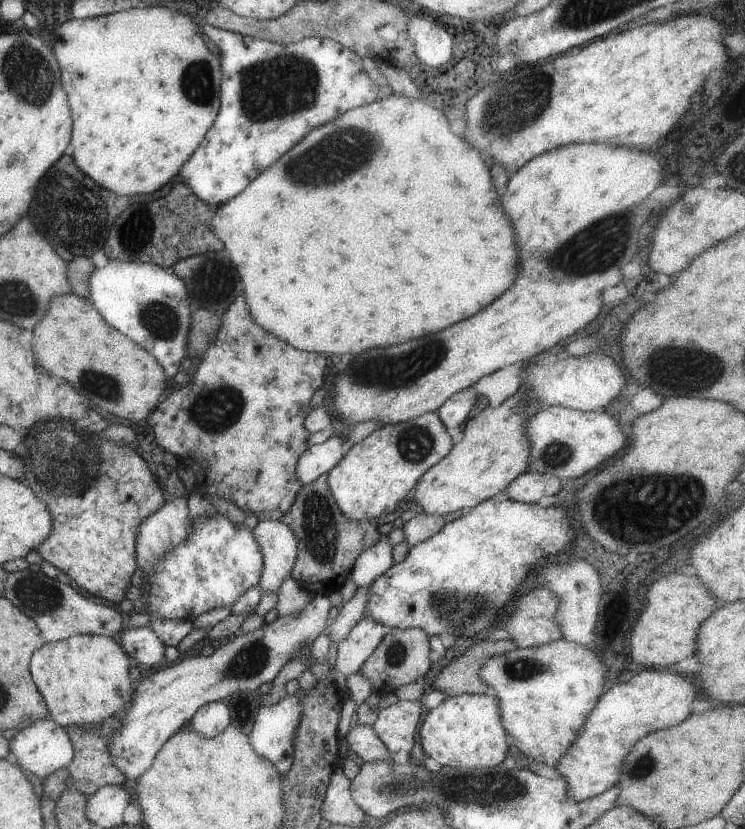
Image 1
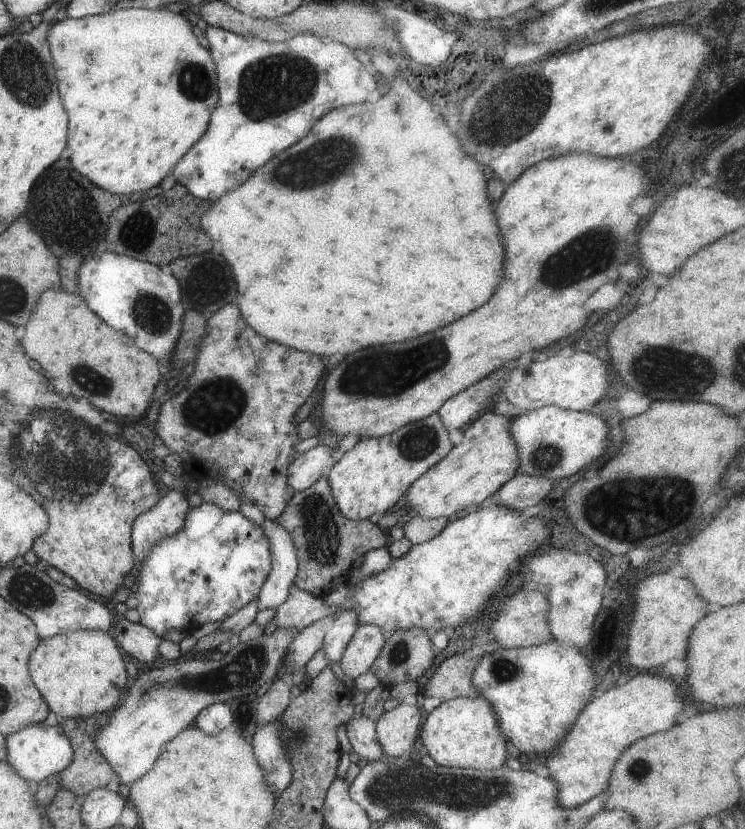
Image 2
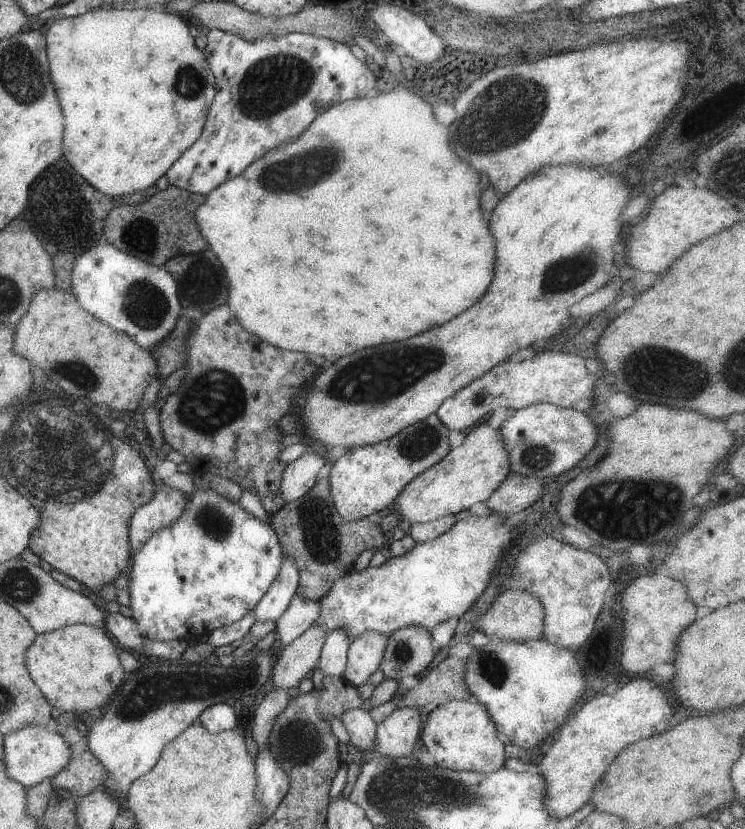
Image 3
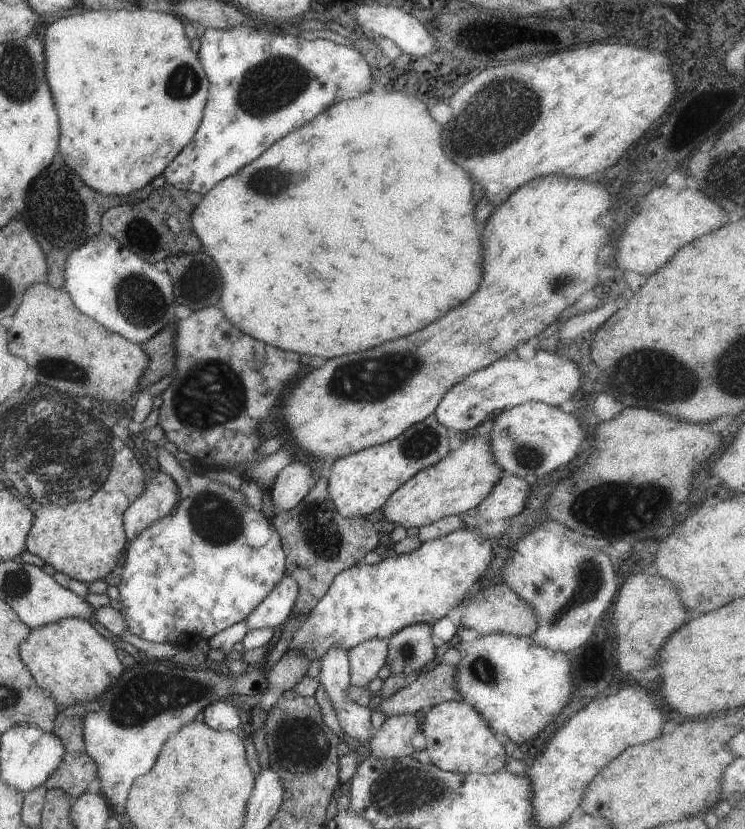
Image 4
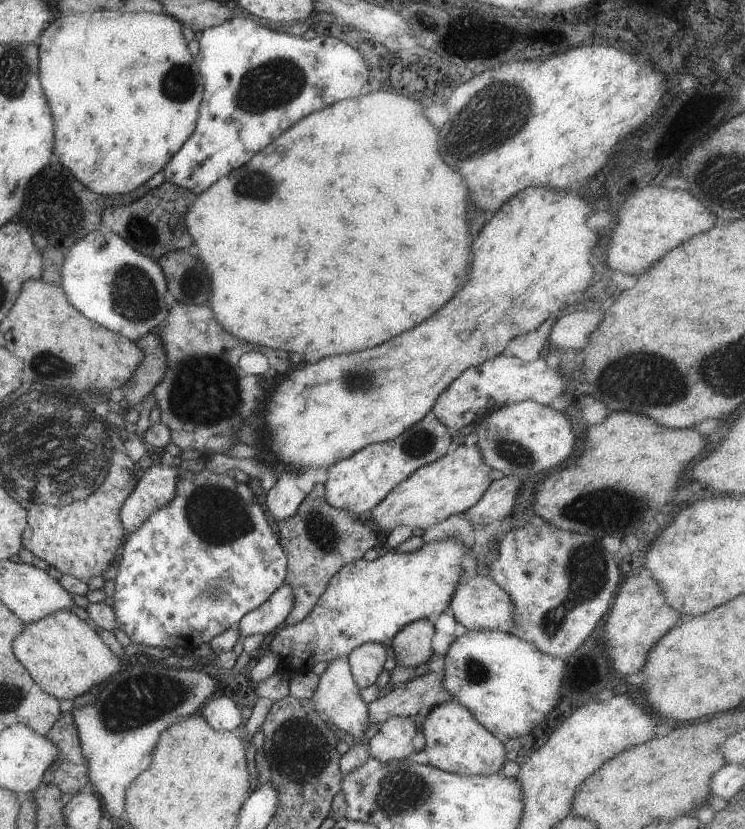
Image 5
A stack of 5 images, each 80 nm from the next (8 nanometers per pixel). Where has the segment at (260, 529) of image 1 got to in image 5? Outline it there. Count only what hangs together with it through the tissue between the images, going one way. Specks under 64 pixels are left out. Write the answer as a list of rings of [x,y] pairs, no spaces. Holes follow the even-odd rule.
[[[284,582],[263,604],[239,619],[236,627],[240,641],[252,634],[269,634],[275,630],[289,614],[293,599],[292,588]]]

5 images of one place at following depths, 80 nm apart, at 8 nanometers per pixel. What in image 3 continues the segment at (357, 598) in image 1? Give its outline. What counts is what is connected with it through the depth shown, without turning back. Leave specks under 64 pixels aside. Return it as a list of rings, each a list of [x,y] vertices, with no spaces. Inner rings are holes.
[[[335,627],[324,636],[318,658],[318,667],[324,676],[342,678],[350,641],[350,634],[343,627]]]

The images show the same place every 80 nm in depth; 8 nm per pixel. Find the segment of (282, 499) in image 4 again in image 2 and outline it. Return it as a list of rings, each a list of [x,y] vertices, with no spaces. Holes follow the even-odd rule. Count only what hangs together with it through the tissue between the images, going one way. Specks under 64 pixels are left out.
[[[317,445],[298,456],[289,464],[285,482],[294,493],[303,492],[320,477],[321,470],[328,464],[335,464],[339,455],[336,450]]]

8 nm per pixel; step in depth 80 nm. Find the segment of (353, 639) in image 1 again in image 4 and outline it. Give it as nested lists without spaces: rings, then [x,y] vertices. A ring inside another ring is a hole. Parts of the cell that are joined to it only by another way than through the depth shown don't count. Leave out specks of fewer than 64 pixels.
[[[380,638],[362,640],[347,651],[350,684],[365,688],[368,682],[376,679],[379,668],[385,665],[387,640]]]

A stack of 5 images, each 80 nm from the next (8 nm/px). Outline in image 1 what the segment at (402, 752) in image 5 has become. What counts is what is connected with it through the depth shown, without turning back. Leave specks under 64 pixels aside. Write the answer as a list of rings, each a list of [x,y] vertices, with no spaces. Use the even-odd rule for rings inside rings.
[[[398,700],[395,704],[378,710],[373,719],[373,732],[389,753],[409,753],[415,742],[419,716],[419,702]]]

